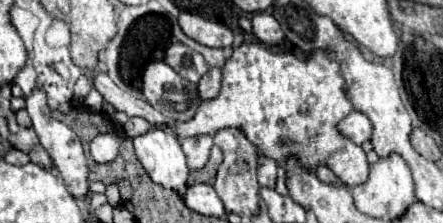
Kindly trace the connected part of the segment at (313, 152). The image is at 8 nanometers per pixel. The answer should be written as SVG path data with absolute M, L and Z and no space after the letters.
M243 42L223 66L219 96L201 102L195 118L177 124L173 130L179 138L189 138L203 134L213 136L221 128L241 128L243 134L277 164L283 166L287 156L297 156L311 172L319 164L327 164L343 184L353 188L367 180L369 164L363 148L341 136L335 128L337 120L351 112L343 86L345 82L337 62L329 60L327 52L315 52L311 58L299 60L293 54L275 54L263 44Z

